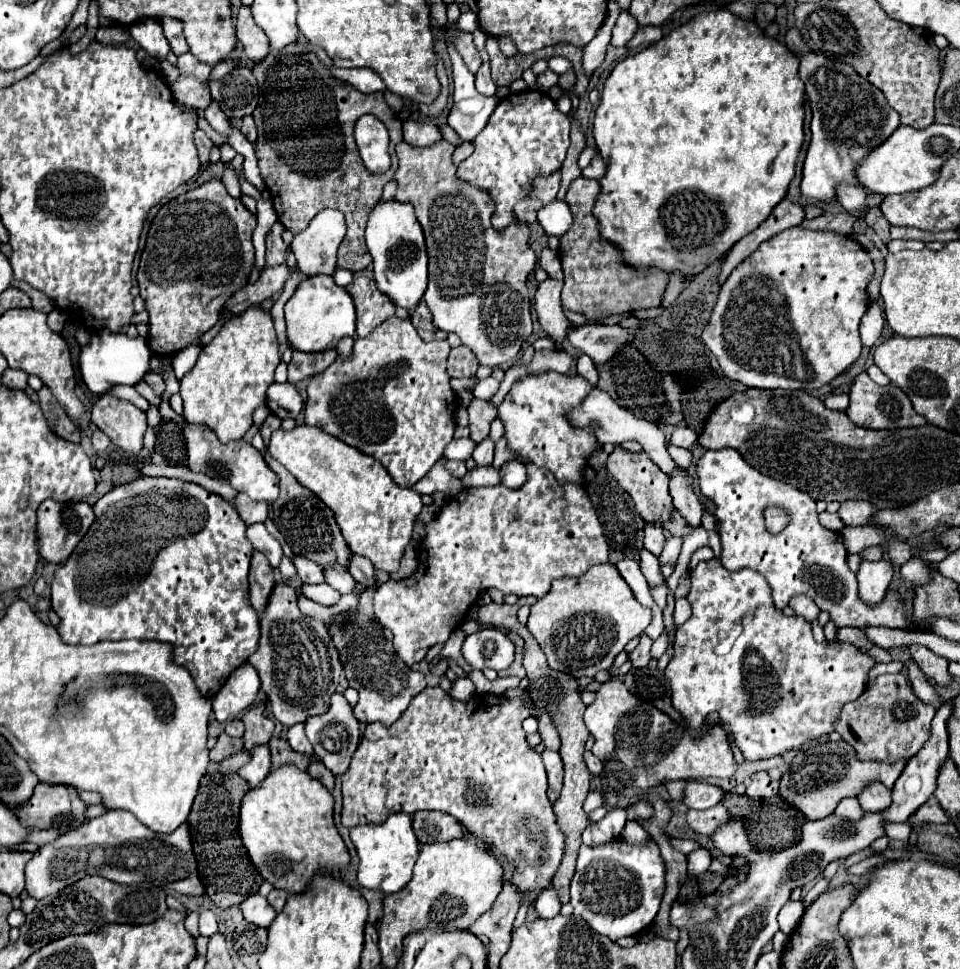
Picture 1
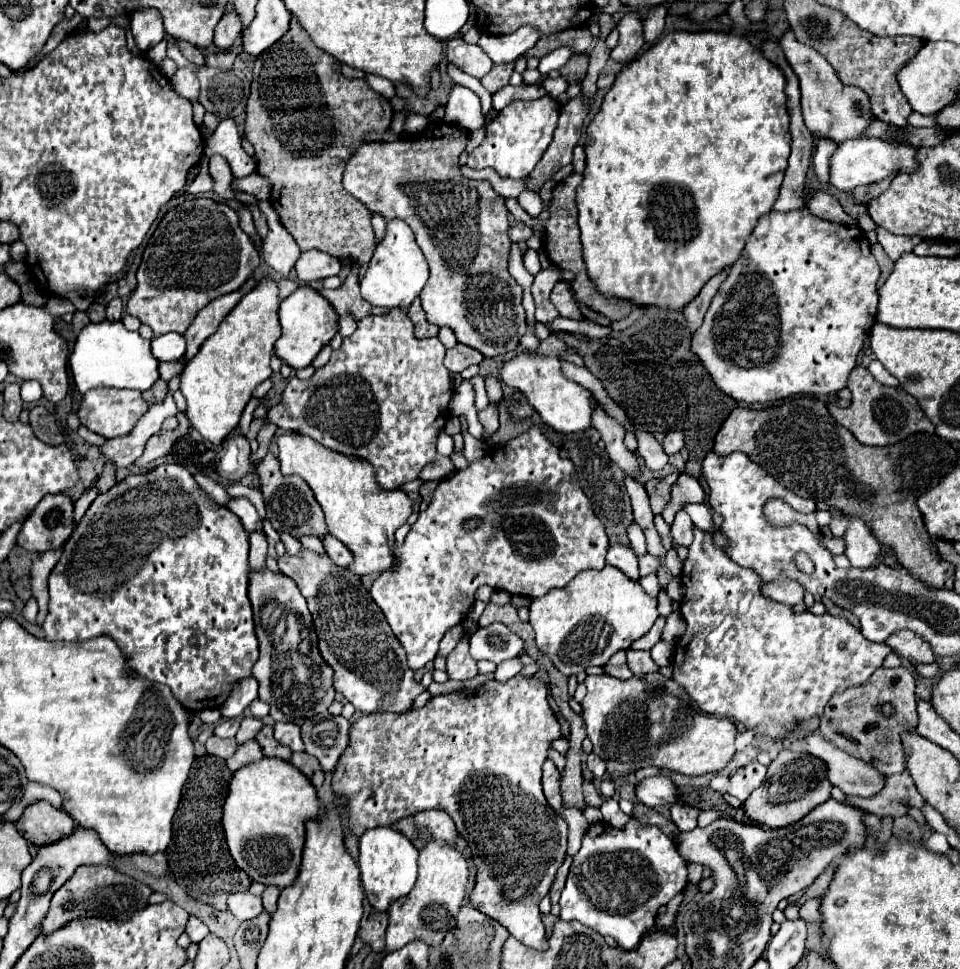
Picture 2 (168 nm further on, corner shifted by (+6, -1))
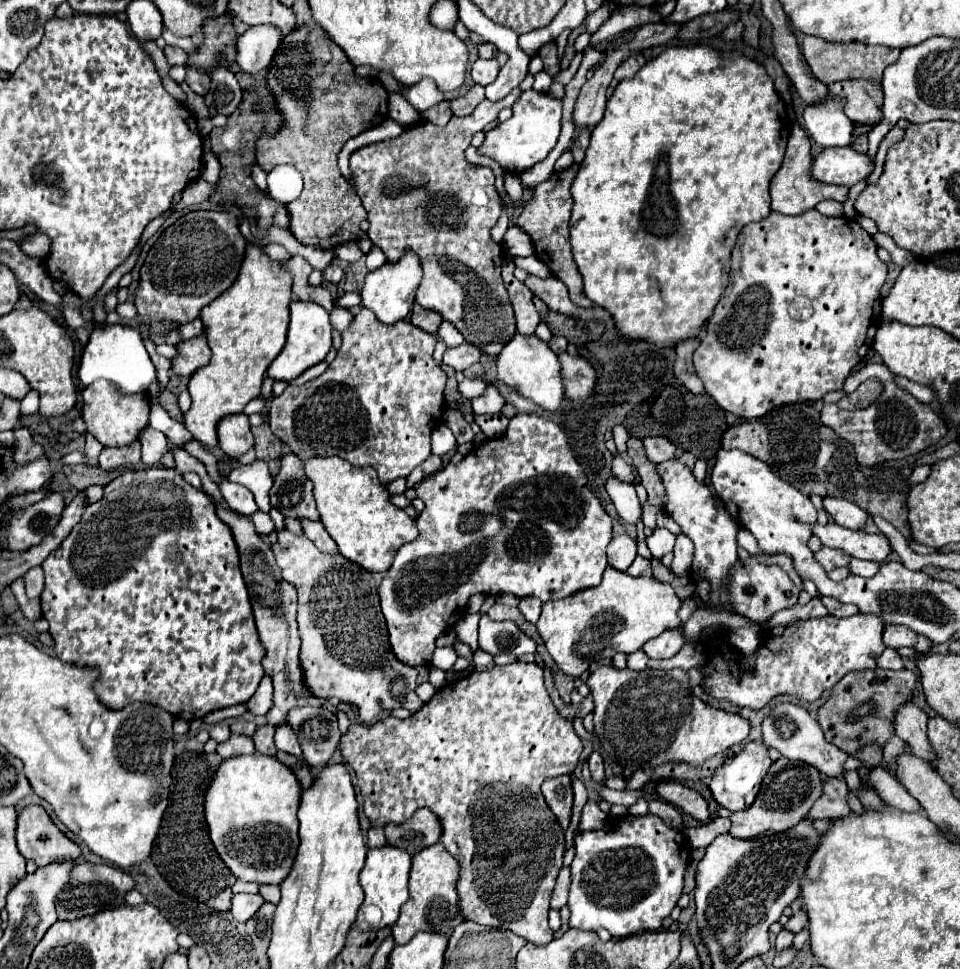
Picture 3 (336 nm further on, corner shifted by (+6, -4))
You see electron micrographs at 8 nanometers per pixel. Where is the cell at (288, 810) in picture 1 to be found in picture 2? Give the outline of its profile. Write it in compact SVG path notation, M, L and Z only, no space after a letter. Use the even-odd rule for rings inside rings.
M261 758L235 772L229 784L223 808L223 828L229 852L235 864L245 870L251 880L265 886L287 888L299 876L307 822L319 816L321 804L307 776L285 760Z

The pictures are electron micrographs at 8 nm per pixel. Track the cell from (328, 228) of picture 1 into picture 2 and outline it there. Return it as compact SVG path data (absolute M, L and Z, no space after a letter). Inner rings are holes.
M307 250L301 252L299 260L295 262L295 270L297 276L307 284L313 280L323 280L327 276L337 276L341 270L341 262L321 250Z

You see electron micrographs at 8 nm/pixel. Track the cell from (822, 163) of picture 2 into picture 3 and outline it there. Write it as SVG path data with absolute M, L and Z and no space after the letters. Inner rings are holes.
M827 93L819 103L811 103L803 111L805 129L821 147L849 145L853 121L843 111L843 99Z

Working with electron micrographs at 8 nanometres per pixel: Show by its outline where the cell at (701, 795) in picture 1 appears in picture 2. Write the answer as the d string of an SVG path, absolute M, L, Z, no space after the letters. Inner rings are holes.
M657 776L657 778L647 778L639 782L637 786L637 798L645 806L671 806L673 802L679 800L679 786L669 778L669 776Z

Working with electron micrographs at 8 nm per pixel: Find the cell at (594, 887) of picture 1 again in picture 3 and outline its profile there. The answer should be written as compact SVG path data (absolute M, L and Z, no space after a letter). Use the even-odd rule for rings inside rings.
M623 815L607 819L599 831L581 831L575 837L575 859L571 863L571 891L569 891L569 925L583 931L597 931L605 927L615 939L623 939L641 931L657 931L665 917L675 909L683 893L683 873L689 857L689 841L683 831L669 827L657 815Z

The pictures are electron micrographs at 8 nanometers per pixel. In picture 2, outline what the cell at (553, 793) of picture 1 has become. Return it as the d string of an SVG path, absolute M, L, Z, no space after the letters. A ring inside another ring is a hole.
M549 758L543 764L543 792L545 792L549 806L555 812L563 812L563 806L561 806L561 800L559 800L559 770Z

